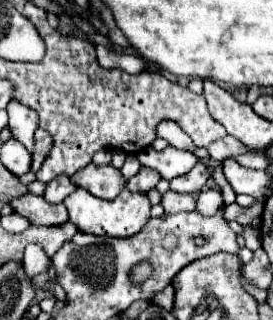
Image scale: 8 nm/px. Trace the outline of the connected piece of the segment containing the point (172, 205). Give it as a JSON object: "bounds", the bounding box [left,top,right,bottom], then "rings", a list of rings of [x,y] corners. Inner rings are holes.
{"bounds":[162,191,196,213],"rings":[[[168,191],[162,195],[162,207],[166,213],[178,213],[178,211],[192,211],[196,207],[194,195],[180,195],[174,191]]]}

